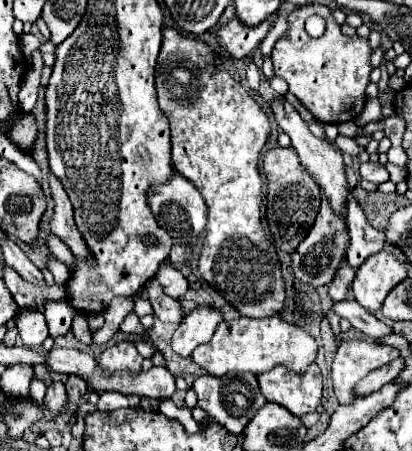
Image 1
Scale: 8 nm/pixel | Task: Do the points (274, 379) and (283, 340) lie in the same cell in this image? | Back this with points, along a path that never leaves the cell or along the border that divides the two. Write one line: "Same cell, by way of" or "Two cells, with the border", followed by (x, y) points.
Two cells, with the border (257, 375), (268, 372), (278, 365), (297, 372), (297, 374), (304, 374), (309, 369), (309, 366), (315, 363)

